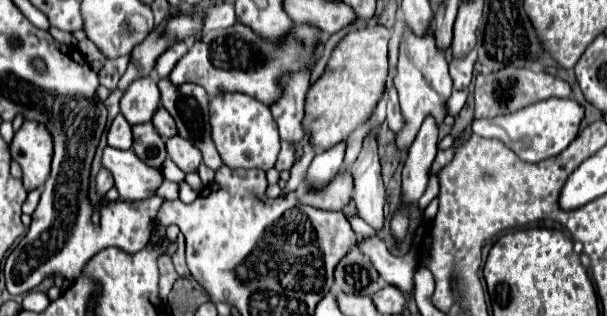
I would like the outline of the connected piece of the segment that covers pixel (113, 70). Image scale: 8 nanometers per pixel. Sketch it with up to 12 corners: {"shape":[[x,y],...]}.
{"shape":[[128,56],[106,60],[100,84],[114,90],[126,72]]}

